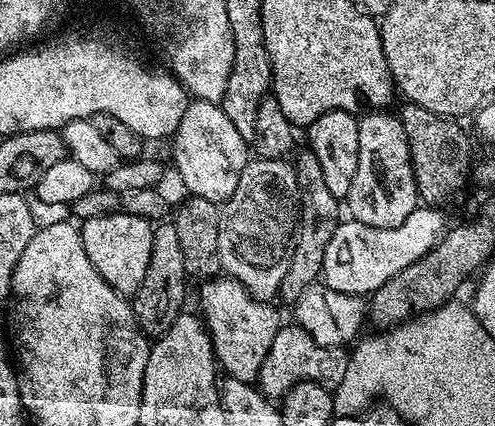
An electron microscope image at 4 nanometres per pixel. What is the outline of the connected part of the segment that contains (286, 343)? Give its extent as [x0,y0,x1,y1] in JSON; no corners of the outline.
[258,326,349,398]

